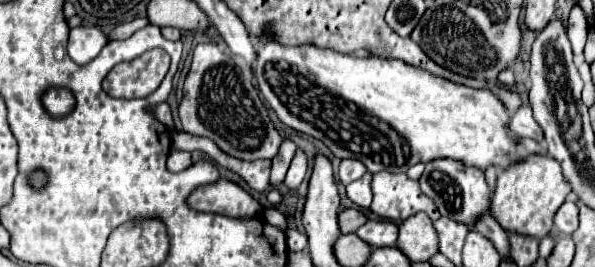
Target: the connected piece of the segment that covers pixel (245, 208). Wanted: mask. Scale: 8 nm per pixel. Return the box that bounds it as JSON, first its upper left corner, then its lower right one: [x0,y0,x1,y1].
[189,179,263,219]

